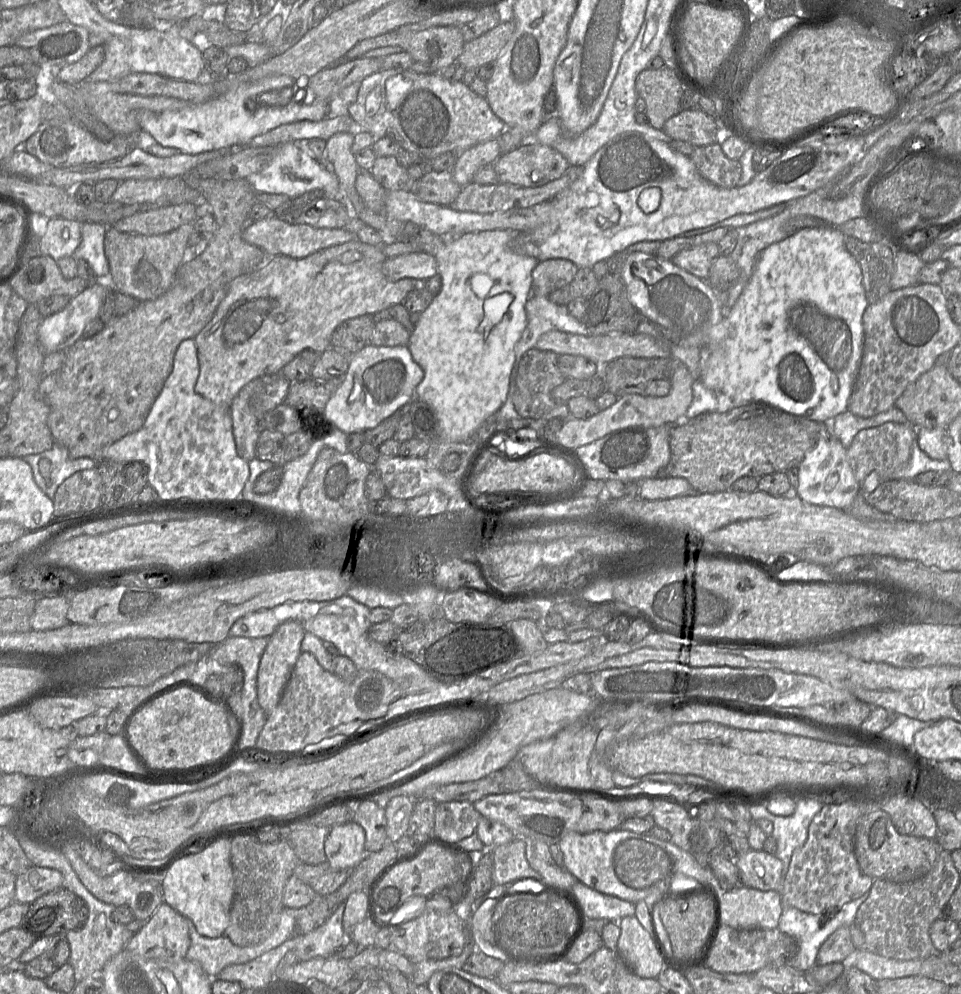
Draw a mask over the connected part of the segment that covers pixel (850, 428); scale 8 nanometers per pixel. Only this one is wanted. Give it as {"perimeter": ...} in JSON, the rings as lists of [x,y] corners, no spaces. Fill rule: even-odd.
{"perimeter":[[[896,407],[869,418],[854,415],[849,410],[838,414],[833,419],[833,436],[845,449],[852,444],[854,437],[863,429],[876,427],[888,422],[911,425],[906,416]]]}

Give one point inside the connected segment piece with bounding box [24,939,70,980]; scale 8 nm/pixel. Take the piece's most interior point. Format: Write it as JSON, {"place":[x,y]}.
{"place":[56,956]}

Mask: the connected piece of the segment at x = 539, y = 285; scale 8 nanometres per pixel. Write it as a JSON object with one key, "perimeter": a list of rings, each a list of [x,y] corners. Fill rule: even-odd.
{"perimeter":[[[566,259],[539,261],[532,271],[531,296],[548,297],[550,293],[567,284],[571,284],[579,267]]]}

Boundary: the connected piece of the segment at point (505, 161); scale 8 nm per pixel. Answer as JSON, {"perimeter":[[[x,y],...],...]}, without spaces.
{"perimeter":[[[523,145],[503,154],[495,163],[498,183],[539,187],[561,178],[571,167],[553,146]]]}

